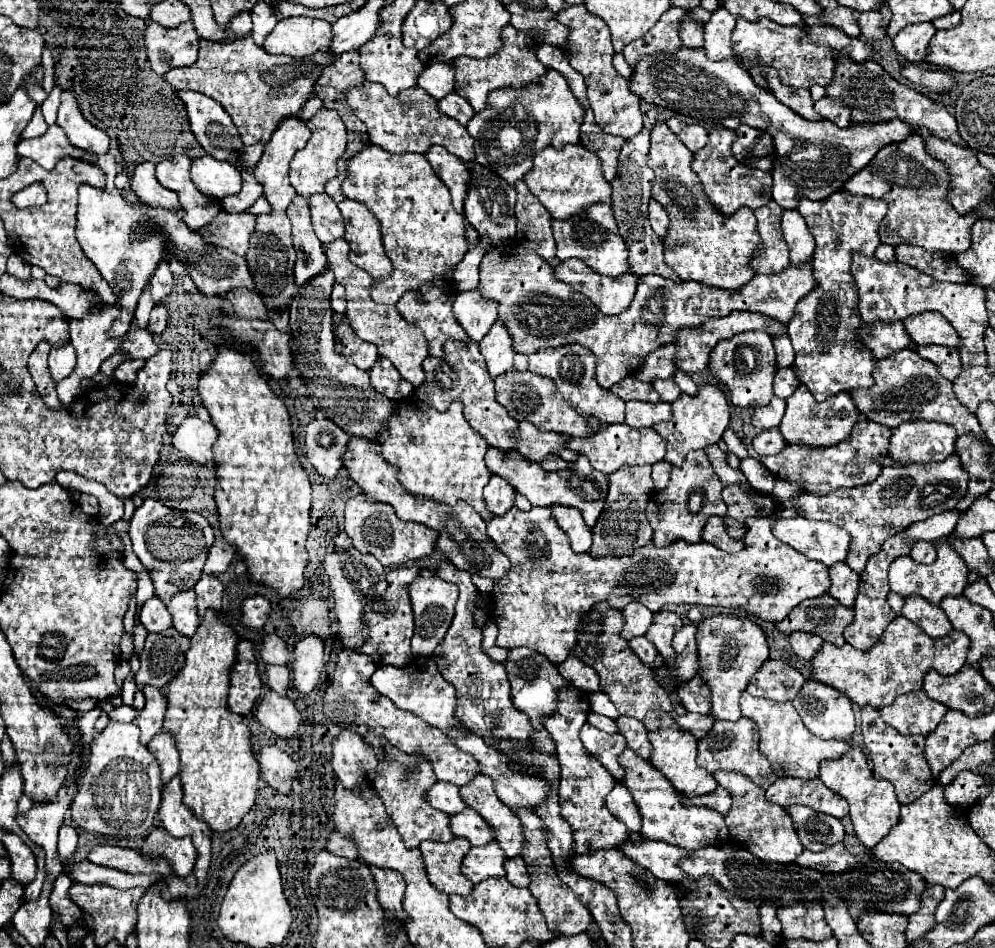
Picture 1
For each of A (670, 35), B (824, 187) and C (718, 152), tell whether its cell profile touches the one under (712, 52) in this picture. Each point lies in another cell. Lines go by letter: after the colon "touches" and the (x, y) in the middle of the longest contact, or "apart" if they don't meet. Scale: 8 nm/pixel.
A: apart
B: touches (715, 59)
C: apart

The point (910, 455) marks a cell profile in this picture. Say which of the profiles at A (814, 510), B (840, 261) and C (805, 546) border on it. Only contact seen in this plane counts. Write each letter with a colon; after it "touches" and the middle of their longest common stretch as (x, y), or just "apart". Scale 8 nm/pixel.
A: touches (927, 462)
B: apart
C: apart

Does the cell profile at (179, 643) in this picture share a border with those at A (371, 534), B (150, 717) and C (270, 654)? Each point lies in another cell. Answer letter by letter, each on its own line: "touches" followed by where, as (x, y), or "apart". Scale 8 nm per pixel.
A: apart
B: touches (153, 687)
C: apart

